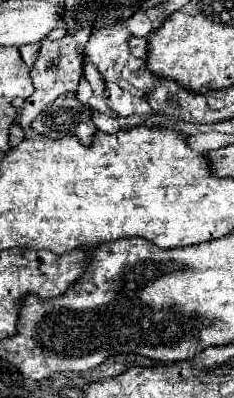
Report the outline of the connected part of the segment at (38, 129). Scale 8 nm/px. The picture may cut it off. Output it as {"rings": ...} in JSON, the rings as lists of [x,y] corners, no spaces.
{"rings":[[[65,93],[57,97],[51,107],[47,107],[39,119],[33,123],[35,133],[61,139],[61,137],[79,137],[83,145],[93,141],[97,127],[91,121],[91,109],[77,101],[75,93]]]}

